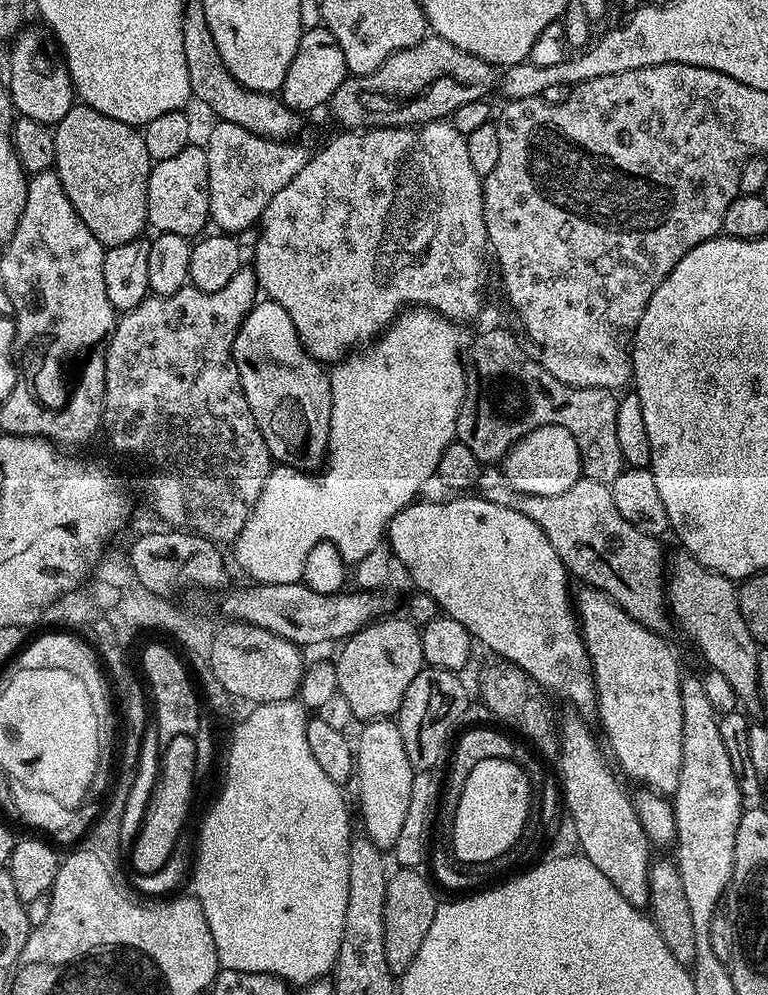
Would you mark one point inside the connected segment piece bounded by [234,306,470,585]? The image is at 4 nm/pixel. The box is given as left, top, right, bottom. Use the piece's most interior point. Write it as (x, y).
(396, 401)

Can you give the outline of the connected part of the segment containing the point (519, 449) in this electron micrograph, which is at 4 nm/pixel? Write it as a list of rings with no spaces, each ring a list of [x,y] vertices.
[[[542,426],[525,433],[512,445],[502,461],[502,467],[503,479],[512,491],[536,497],[562,494],[581,479],[583,473],[574,436],[562,426]]]

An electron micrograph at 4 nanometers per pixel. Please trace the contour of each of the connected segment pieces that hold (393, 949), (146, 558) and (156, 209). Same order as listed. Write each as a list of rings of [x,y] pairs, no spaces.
[[[400,868],[388,877],[386,890],[386,910],[384,911],[384,945],[386,946],[386,962],[394,974],[403,974],[410,962],[418,955],[418,949],[430,930],[430,922],[434,922],[438,897],[432,889],[433,881],[423,876],[423,871],[415,868]]]
[[[203,535],[200,540],[192,540],[192,536],[148,536],[148,540],[140,540],[140,544],[134,544],[134,551],[132,552],[132,561],[136,563],[136,572],[140,572],[140,580],[144,580],[144,584],[148,584],[148,588],[156,588],[156,592],[176,592],[178,594],[187,593],[189,590],[196,590],[192,588],[220,588],[223,589],[224,583],[228,580],[228,568],[224,565],[224,556],[216,549],[215,539]]]
[[[193,142],[170,158],[162,158],[153,163],[150,178],[146,186],[146,214],[148,224],[156,227],[157,233],[178,234],[196,238],[205,231],[210,224],[210,174],[208,173],[208,154],[199,143]]]

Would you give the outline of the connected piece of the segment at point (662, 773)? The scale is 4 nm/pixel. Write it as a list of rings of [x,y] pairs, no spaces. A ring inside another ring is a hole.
[[[581,587],[574,596],[574,611],[578,617],[580,625],[580,637],[584,639],[584,645],[588,651],[588,657],[592,663],[592,680],[596,683],[596,703],[594,712],[600,715],[600,724],[604,727],[604,736],[608,739],[608,744],[612,747],[610,756],[613,761],[620,763],[619,771],[629,776],[632,780],[644,784],[645,789],[651,790],[665,798],[671,797],[678,790],[678,778],[682,774],[682,671],[680,672],[680,664],[676,661],[676,656],[672,653],[670,645],[664,641],[665,637],[659,632],[651,632],[646,626],[639,624],[634,618],[630,618],[630,614],[626,614],[626,610],[622,610],[622,606],[618,606],[608,597],[602,590]]]

